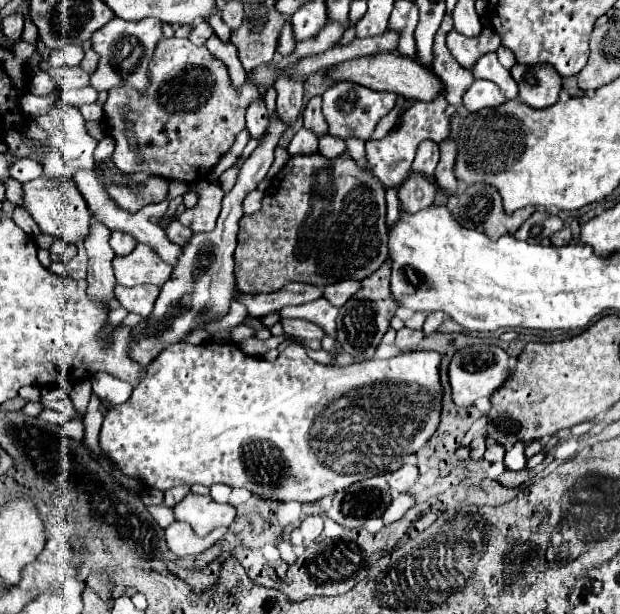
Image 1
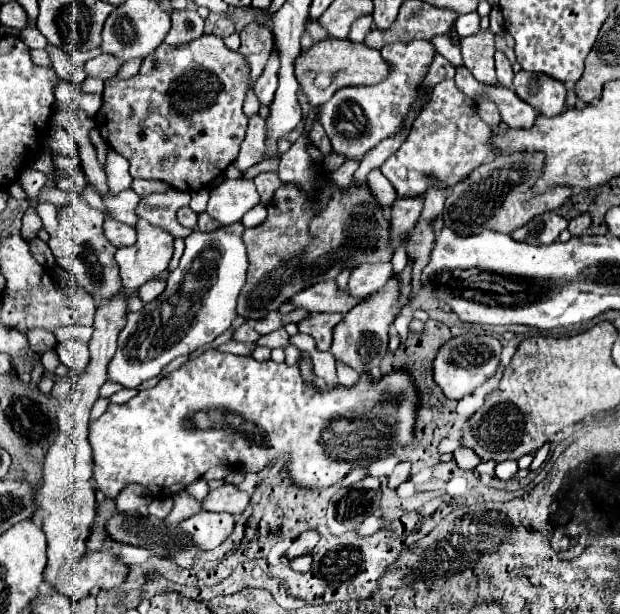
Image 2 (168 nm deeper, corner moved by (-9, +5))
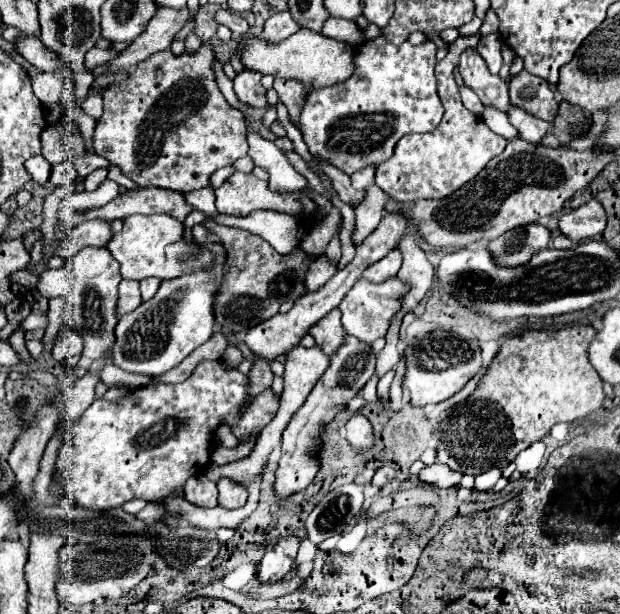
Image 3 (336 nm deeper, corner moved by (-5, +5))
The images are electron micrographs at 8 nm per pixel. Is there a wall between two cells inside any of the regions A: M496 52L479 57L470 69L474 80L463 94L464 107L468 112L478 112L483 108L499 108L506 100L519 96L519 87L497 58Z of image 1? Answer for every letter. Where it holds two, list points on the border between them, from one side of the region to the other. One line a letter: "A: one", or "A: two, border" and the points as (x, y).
A: two, border (474, 79), (483, 78), (491, 80), (506, 99)

